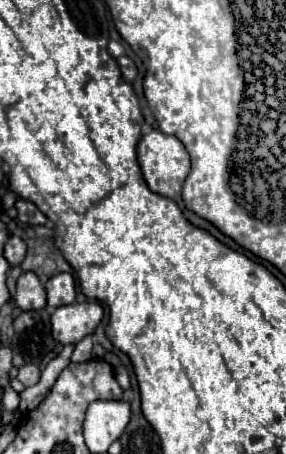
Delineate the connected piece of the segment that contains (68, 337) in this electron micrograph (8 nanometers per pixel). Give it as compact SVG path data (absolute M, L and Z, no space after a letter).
M71 303L57 307L51 313L51 335L55 341L69 345L79 343L91 335L103 319L103 307L99 303Z

